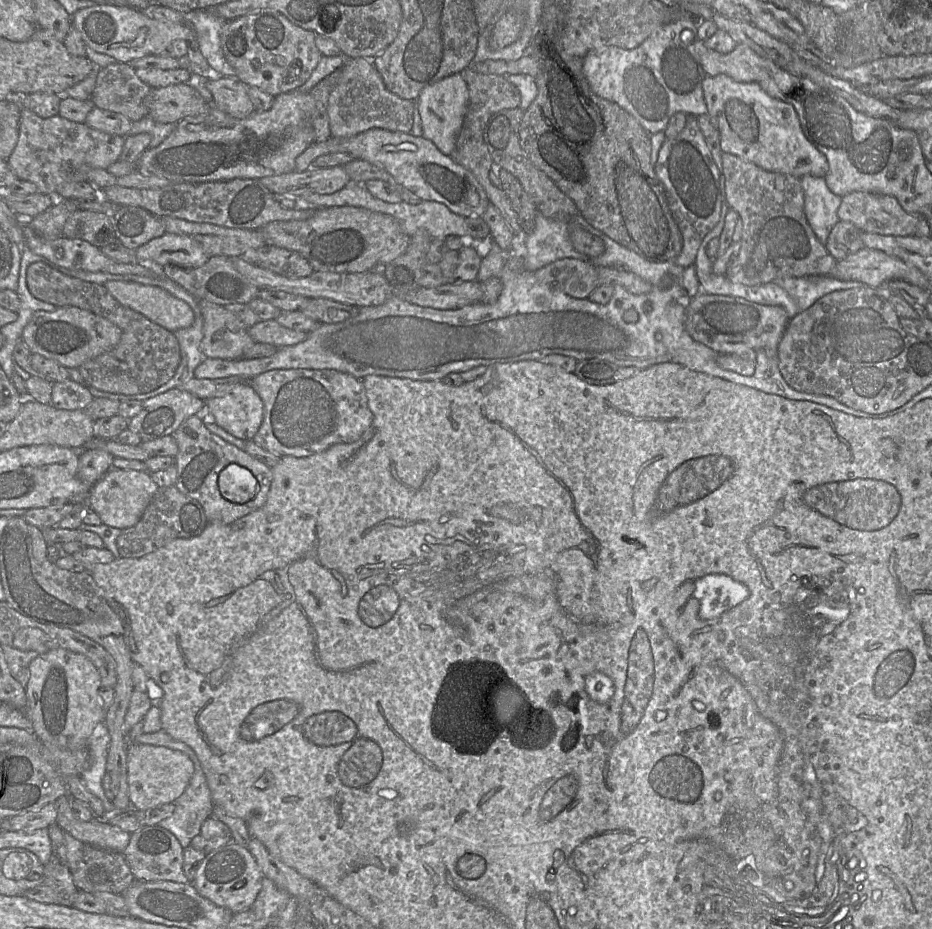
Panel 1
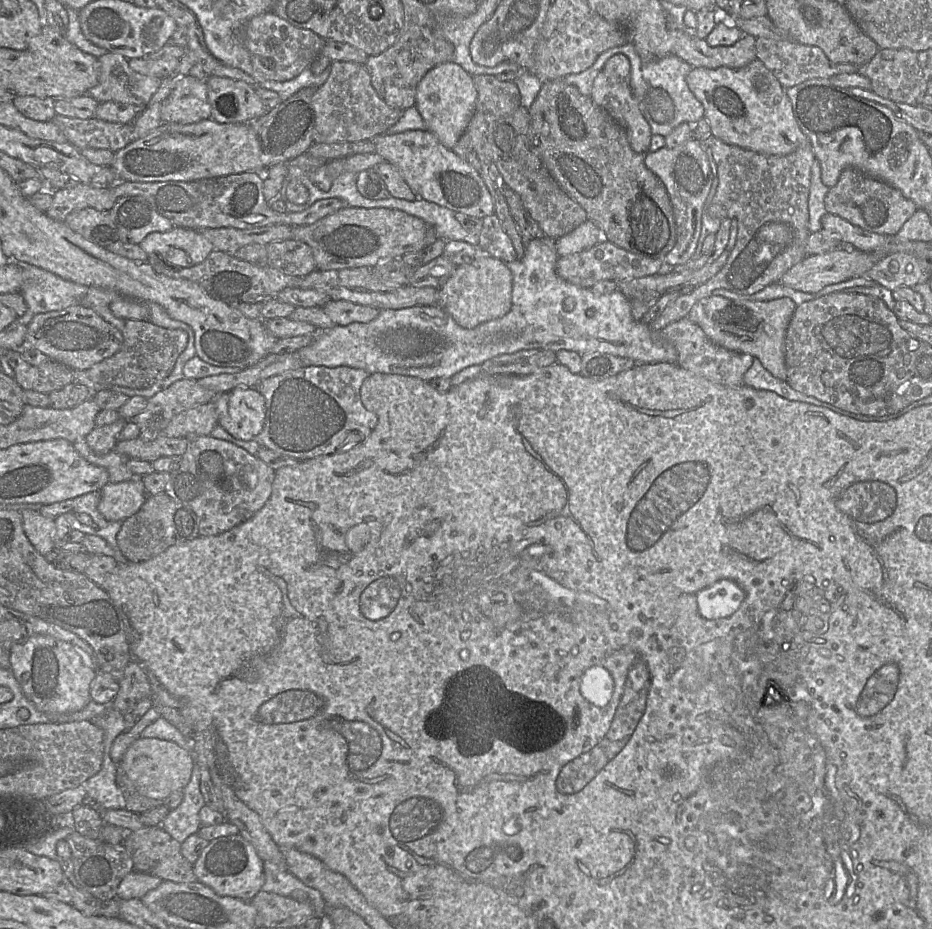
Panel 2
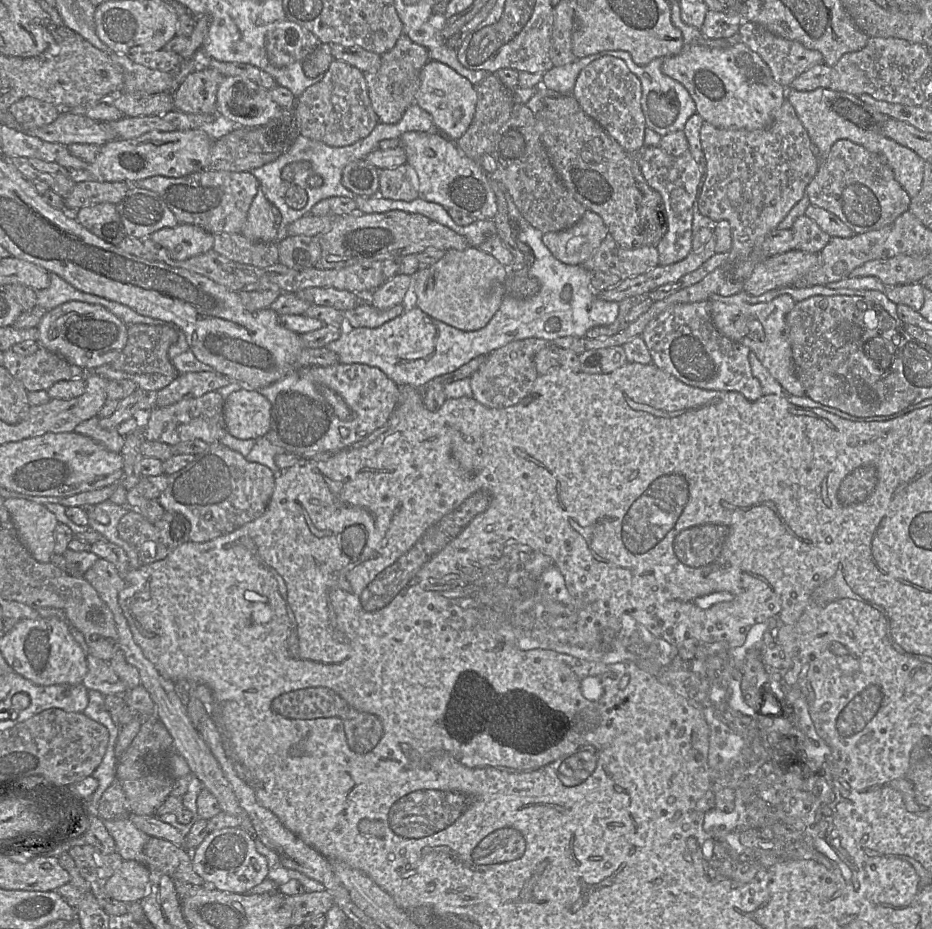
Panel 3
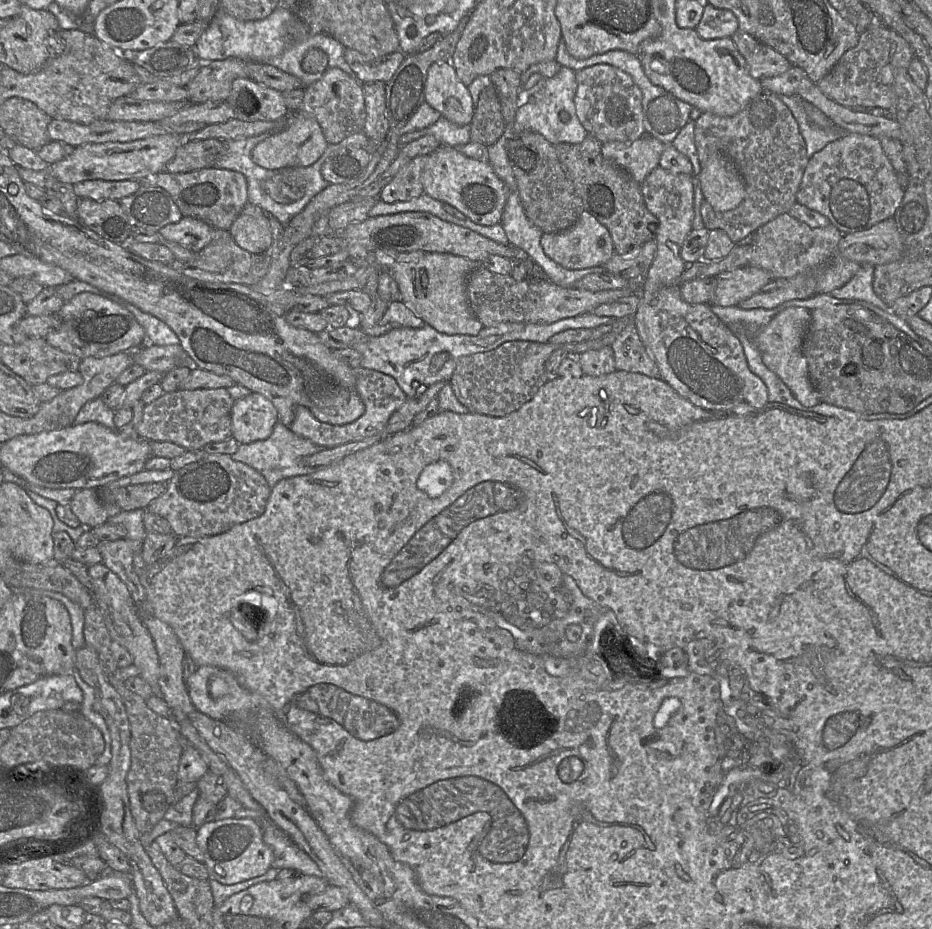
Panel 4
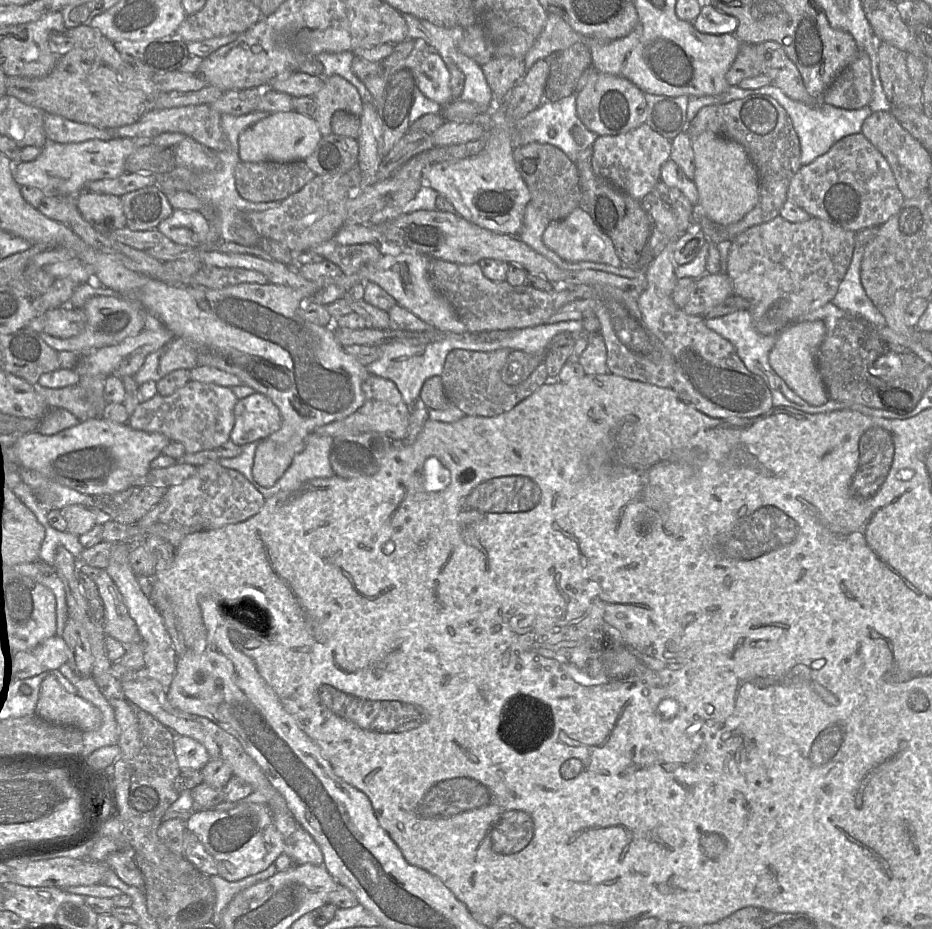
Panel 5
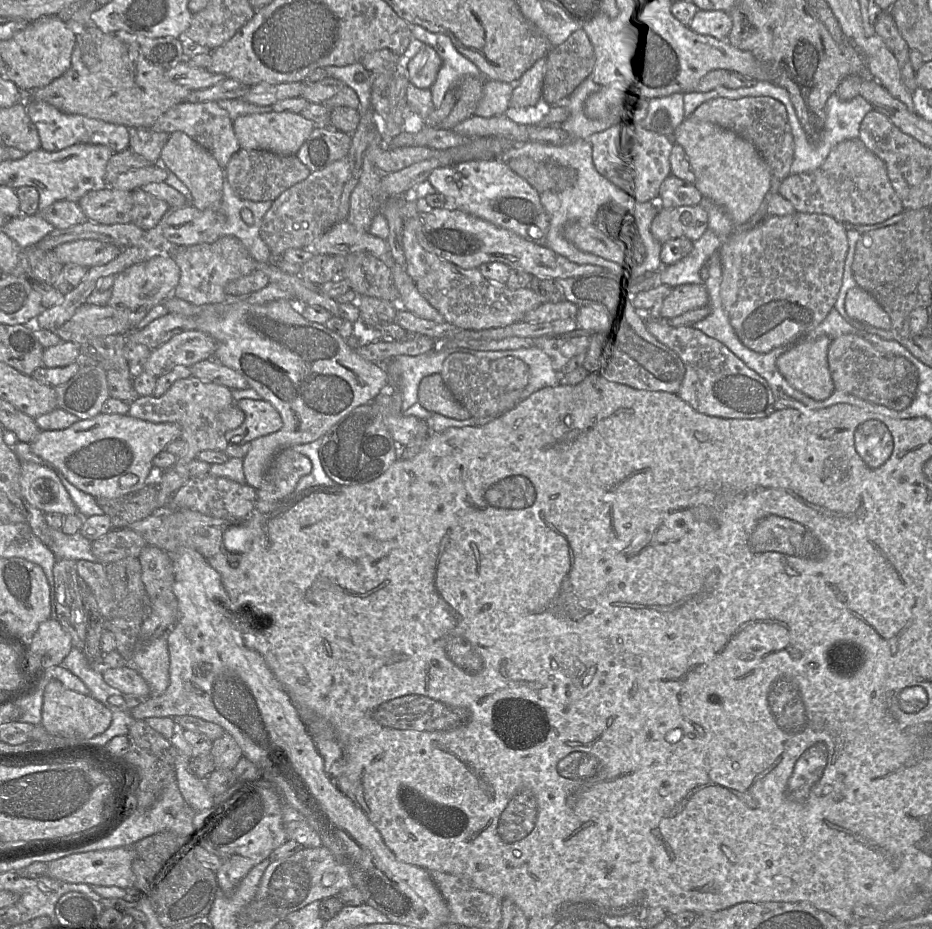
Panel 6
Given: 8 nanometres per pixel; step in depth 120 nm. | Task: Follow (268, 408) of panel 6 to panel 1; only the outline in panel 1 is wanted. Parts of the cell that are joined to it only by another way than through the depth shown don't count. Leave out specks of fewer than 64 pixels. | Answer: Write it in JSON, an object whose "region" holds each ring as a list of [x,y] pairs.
{"region":[[[243,382],[217,391],[215,397],[206,401],[204,415],[229,434],[247,441],[253,439],[262,424],[264,405],[260,396],[250,385],[250,382]]]}

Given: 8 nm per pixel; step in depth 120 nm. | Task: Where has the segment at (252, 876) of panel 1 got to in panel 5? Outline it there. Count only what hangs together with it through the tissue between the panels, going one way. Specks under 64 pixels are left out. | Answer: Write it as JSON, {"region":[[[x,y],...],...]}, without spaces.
{"region":[[[242,803],[236,808],[222,810],[195,810],[186,821],[186,827],[213,857],[218,875],[236,882],[264,871],[283,853],[284,843],[267,805]]]}

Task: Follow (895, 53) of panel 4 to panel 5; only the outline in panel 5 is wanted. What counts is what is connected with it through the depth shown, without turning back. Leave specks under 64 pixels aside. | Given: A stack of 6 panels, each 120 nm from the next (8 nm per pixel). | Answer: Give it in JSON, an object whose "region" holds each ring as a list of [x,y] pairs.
{"region":[[[859,51],[854,62],[847,66],[826,89],[822,102],[847,110],[869,105],[873,78],[871,60],[865,51]]]}

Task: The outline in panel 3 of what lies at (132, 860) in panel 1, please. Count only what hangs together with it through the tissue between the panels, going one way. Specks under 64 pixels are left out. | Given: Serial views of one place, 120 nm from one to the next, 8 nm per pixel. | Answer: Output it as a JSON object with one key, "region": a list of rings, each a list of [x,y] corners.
{"region":[[[151,837],[143,848],[143,863],[172,880],[204,887],[205,881],[193,869],[192,852],[164,839]]]}

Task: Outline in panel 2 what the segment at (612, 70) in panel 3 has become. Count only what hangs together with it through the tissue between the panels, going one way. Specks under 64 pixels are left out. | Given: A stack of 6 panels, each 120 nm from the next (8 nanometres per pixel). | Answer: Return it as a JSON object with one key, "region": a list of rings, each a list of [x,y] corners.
{"region":[[[622,54],[609,58],[593,82],[591,99],[604,108],[626,131],[632,149],[641,154],[649,152],[652,132],[633,96],[630,86],[630,62]]]}

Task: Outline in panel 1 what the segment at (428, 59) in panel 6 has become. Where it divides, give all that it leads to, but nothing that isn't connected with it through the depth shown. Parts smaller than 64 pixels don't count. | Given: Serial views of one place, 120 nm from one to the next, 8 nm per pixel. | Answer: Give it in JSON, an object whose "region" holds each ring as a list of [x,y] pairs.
{"region":[[[460,73],[452,74],[424,87],[415,100],[422,123],[422,137],[432,141],[443,154],[450,155],[455,148],[468,103],[468,87]]]}

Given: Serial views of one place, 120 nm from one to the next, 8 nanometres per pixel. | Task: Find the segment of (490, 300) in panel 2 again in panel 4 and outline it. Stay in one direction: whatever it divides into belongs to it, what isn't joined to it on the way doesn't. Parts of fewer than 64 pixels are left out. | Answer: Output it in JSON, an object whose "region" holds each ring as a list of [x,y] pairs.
{"region":[[[425,253],[416,261],[395,263],[382,271],[389,271],[398,285],[400,300],[409,307],[424,322],[440,333],[447,335],[478,335],[484,328],[482,323],[472,313],[467,300],[466,283],[469,274],[480,265],[480,262],[450,253]]]}

